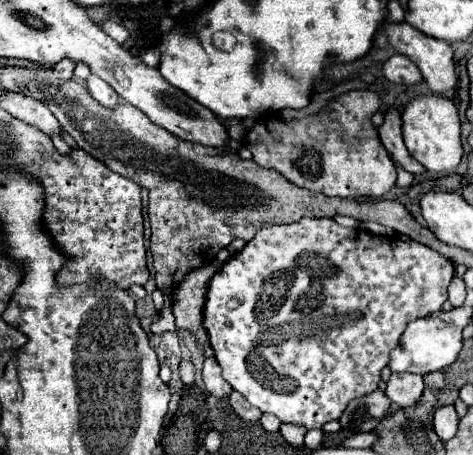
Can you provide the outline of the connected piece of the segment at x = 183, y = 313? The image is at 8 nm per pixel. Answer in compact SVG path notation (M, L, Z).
M211 262L207 266L189 272L179 288L173 290L173 314L179 328L187 328L197 336L199 346L207 344L207 332L203 328L203 304L207 294L207 284L211 276L221 268L221 262Z

